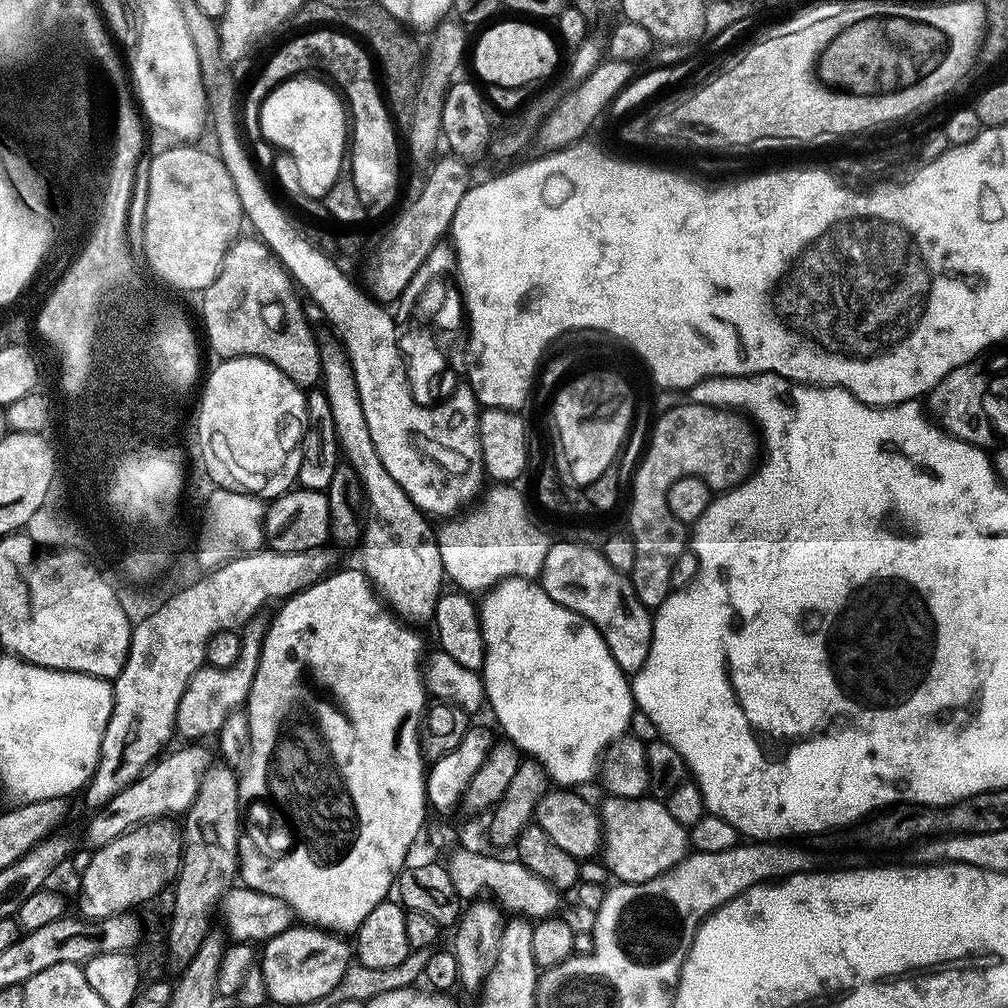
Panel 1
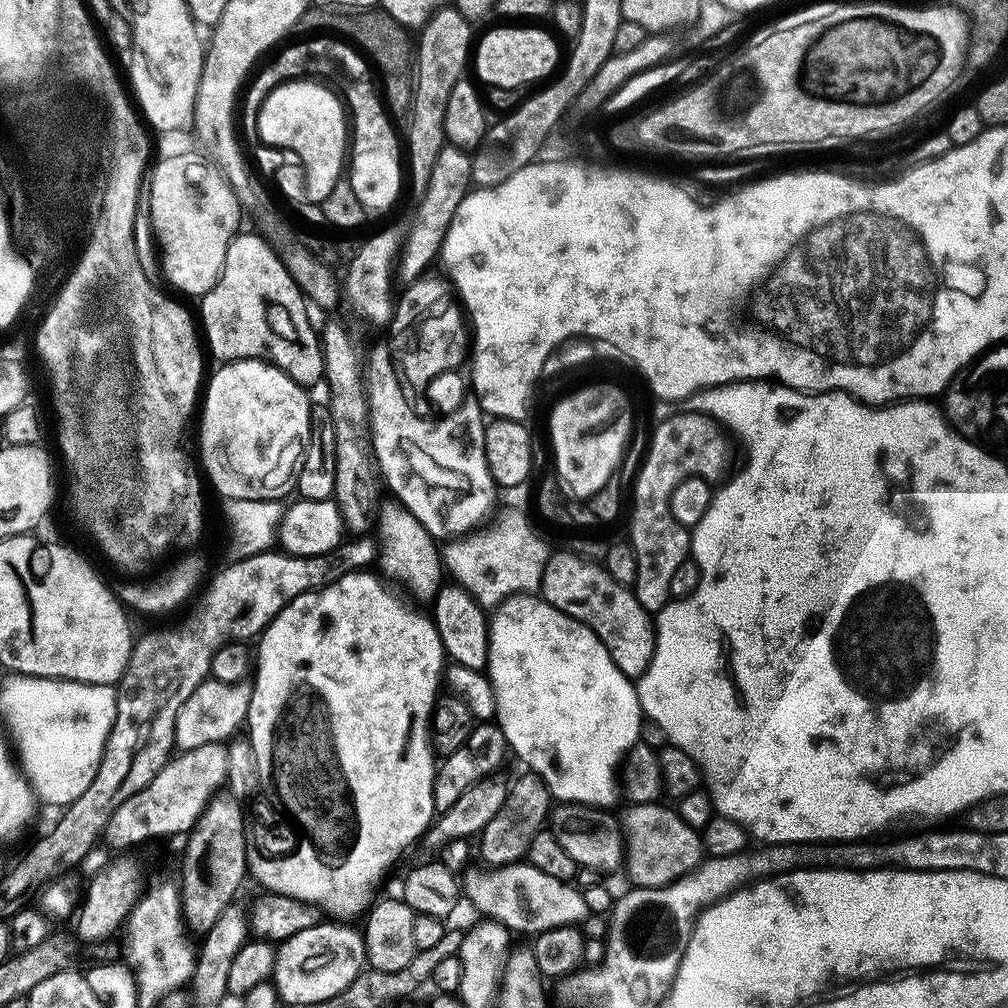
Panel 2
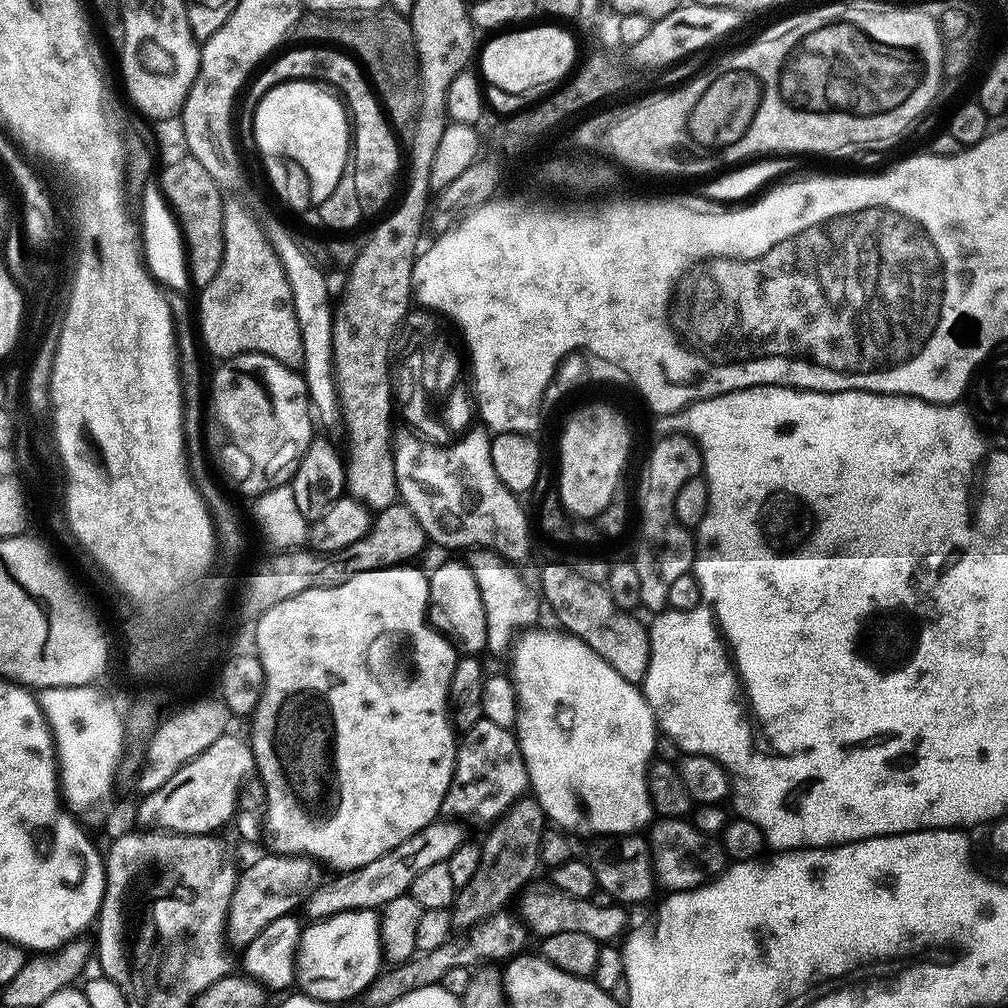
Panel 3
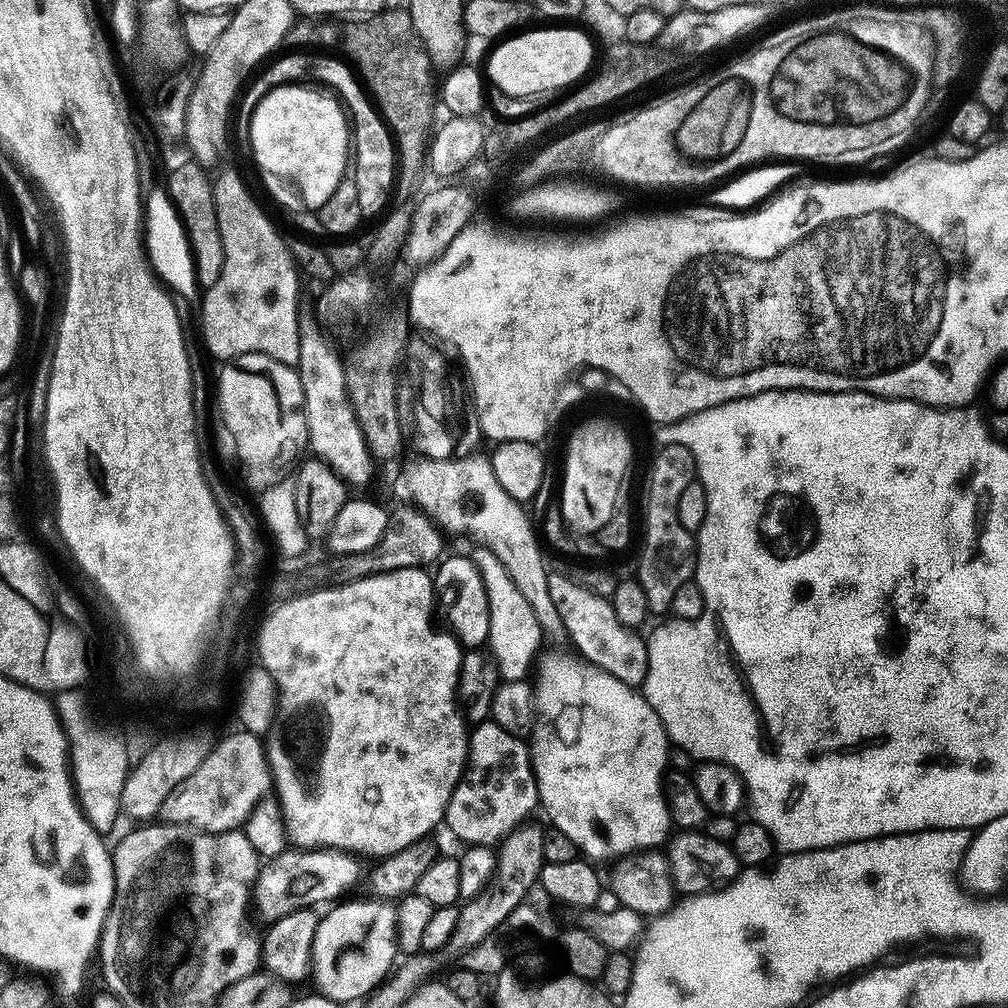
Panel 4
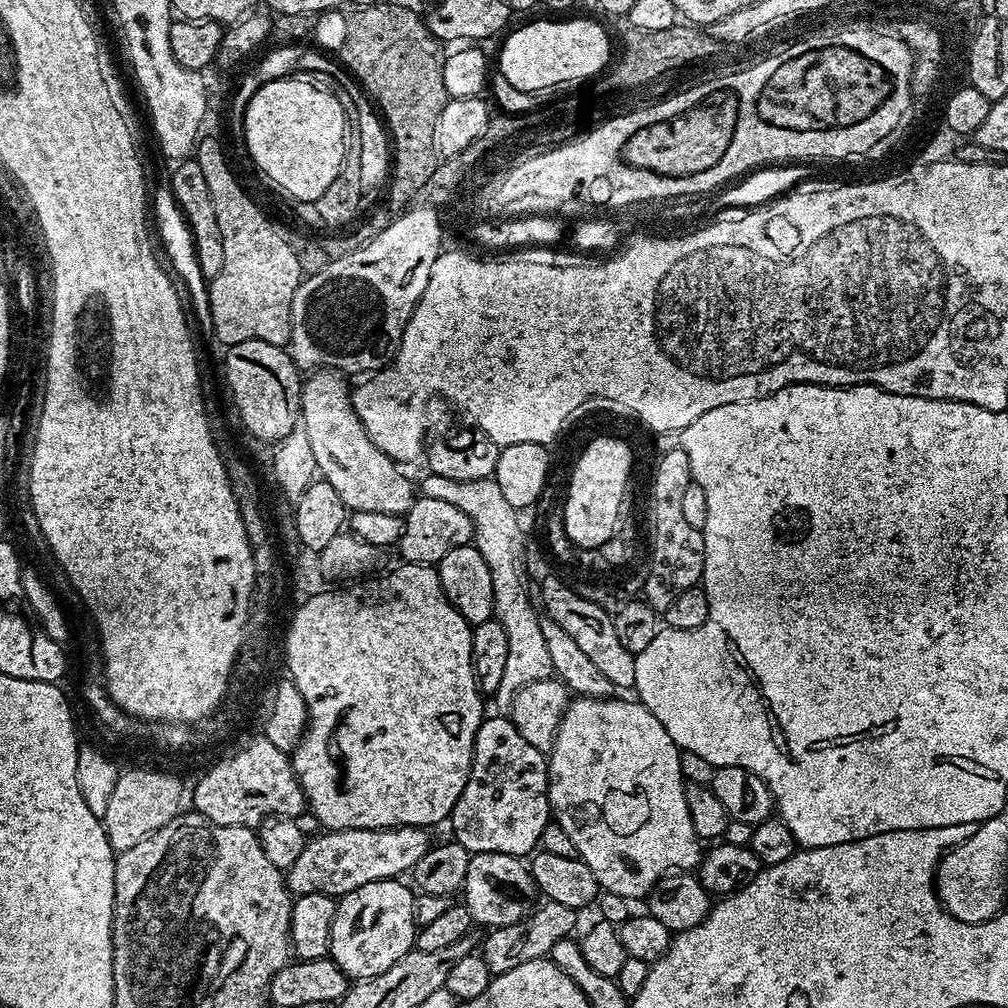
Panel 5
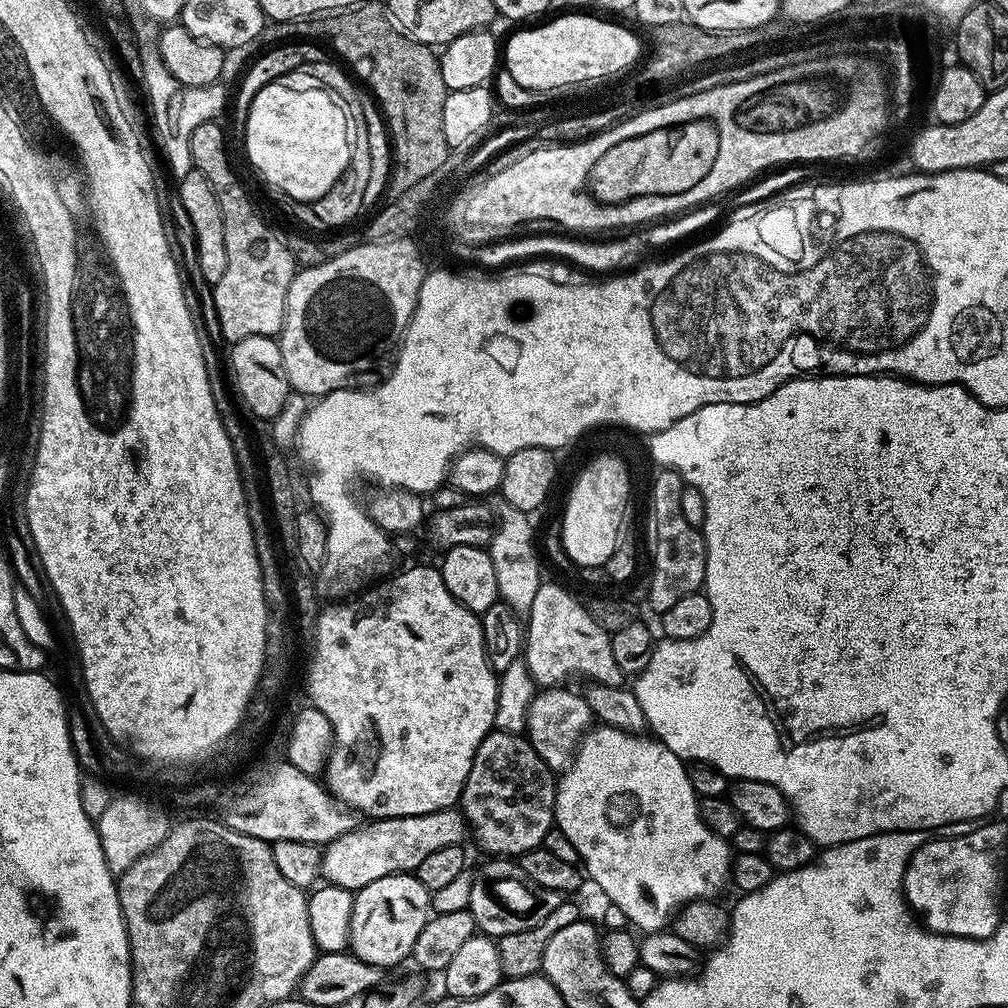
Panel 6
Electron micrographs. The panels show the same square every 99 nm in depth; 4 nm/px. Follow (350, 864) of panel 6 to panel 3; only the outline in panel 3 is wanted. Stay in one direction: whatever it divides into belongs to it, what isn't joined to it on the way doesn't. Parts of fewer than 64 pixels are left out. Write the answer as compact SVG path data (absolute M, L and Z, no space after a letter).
M271 855L258 857L245 872L241 871L234 886L228 907L226 940L236 950L242 950L250 942L254 942L254 938L258 938L258 934L262 934L262 930L266 930L270 922L289 915L293 911L292 907L299 900L301 903L314 887L312 870L305 857Z

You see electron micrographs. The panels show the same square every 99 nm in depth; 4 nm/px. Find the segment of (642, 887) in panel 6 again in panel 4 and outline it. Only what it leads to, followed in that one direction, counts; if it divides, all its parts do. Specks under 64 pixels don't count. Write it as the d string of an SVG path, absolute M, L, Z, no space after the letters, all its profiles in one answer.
M548 656L543 660L544 657L538 664L540 681L535 681L534 684L538 715L530 737L530 751L532 754L532 772L536 776L536 789L540 795L538 804L542 812L544 808L545 814L552 819L549 820L551 827L562 830L562 834L566 834L566 838L570 838L570 842L574 842L577 850L592 862L597 862L596 860L616 862L633 854L659 849L669 839L674 825L672 816L668 812L668 799L664 797L664 778L666 769L669 767L668 749L670 741L658 714L648 705L648 701L633 685L623 684L621 680L614 678L608 672L603 672L594 664L581 662L579 659L576 659L577 661L571 660L568 656Z

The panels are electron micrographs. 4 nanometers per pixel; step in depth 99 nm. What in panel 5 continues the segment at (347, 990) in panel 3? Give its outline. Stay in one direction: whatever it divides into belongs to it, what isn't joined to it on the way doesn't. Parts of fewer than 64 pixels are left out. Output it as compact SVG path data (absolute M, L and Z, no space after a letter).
M396 878L370 882L339 897L328 951L330 959L345 972L349 981L372 980L393 971L399 965L396 963L408 951L413 951L418 931L414 892L407 883L400 883L404 882Z

